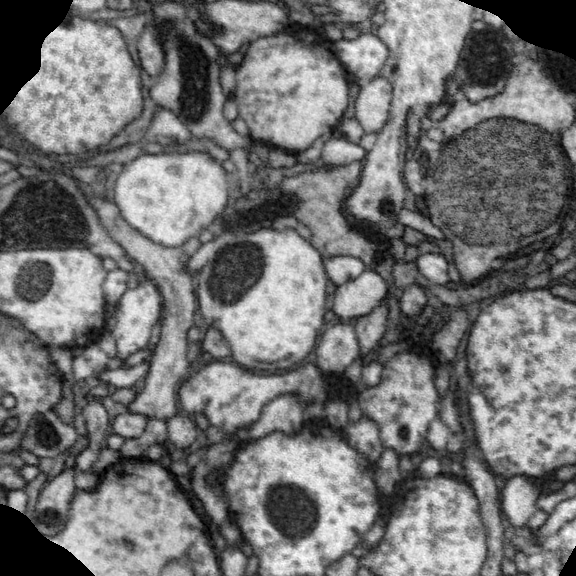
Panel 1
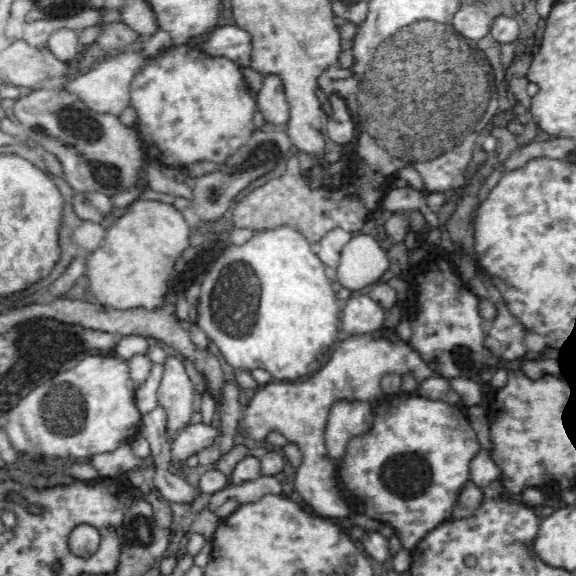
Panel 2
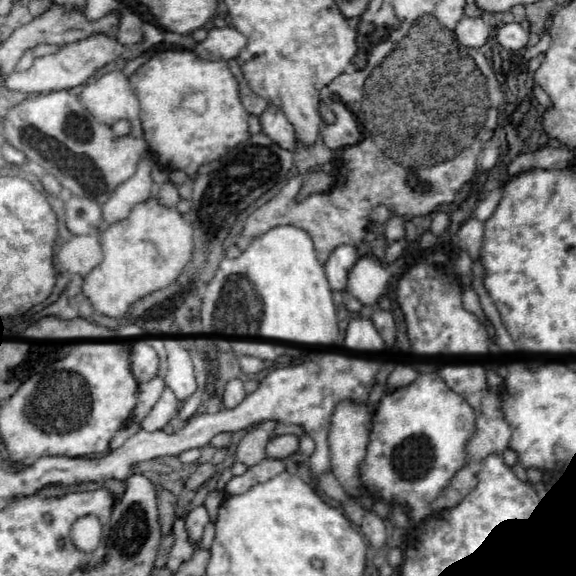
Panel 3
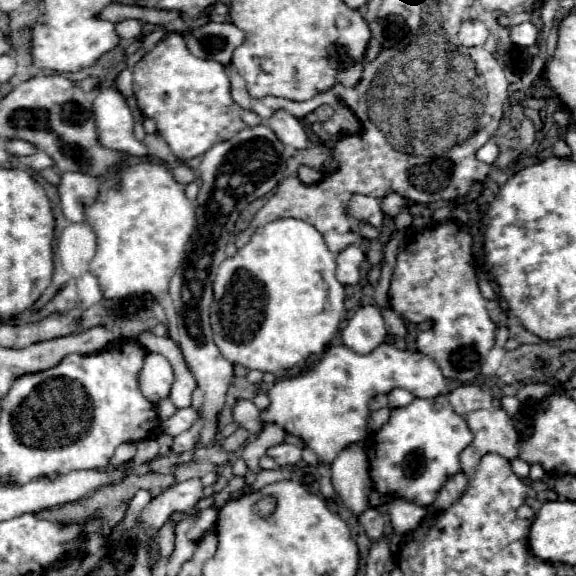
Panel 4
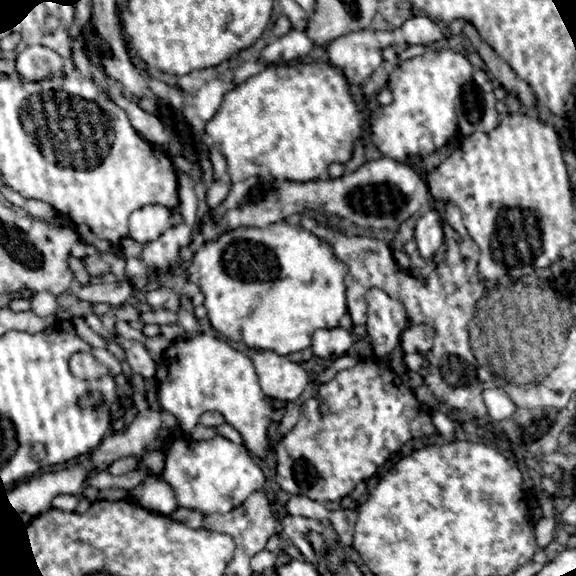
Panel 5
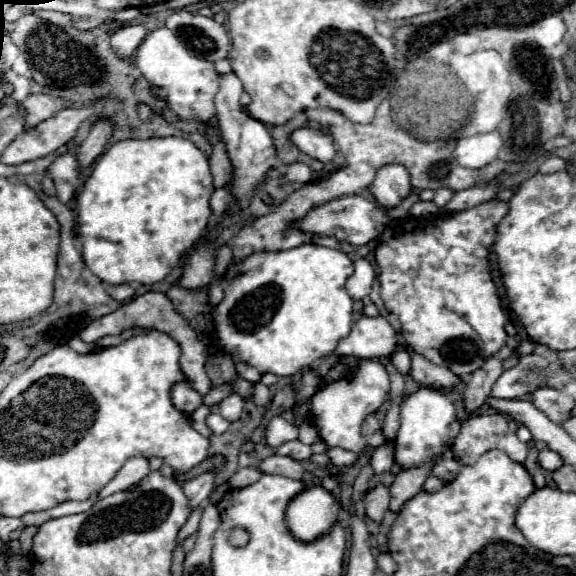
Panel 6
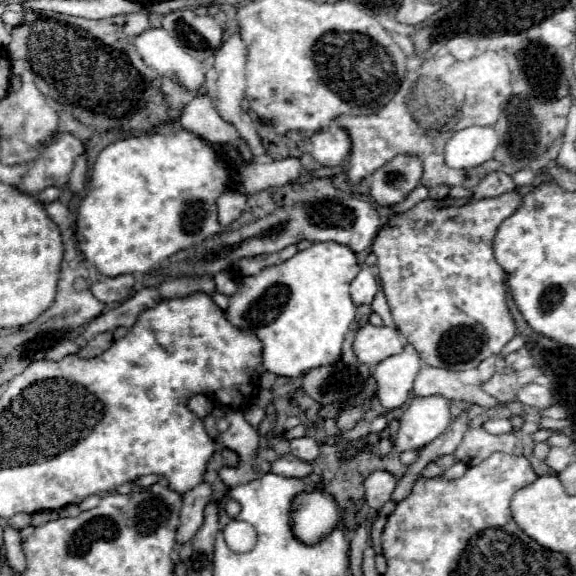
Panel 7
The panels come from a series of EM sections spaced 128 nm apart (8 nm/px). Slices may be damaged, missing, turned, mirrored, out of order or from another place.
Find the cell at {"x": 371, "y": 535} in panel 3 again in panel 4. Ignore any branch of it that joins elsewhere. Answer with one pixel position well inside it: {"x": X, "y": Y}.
{"x": 373, "y": 520}

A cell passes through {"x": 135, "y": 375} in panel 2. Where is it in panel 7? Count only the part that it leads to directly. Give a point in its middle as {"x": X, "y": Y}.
{"x": 202, "y": 406}

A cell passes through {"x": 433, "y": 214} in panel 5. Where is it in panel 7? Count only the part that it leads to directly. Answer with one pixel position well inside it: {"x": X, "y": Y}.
{"x": 331, "y": 147}

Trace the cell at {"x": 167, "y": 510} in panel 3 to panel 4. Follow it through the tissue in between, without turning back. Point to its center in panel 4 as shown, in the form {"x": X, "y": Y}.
{"x": 166, "y": 536}

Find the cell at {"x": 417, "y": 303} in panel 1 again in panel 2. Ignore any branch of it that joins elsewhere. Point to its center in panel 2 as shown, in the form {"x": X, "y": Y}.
{"x": 397, "y": 227}

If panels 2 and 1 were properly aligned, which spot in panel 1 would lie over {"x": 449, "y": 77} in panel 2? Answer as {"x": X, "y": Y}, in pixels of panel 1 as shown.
{"x": 533, "y": 185}

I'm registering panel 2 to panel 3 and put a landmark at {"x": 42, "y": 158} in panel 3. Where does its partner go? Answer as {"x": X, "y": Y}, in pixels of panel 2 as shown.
{"x": 43, "y": 145}

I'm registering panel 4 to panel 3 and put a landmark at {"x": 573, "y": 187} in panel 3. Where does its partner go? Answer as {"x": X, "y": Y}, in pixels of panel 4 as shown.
{"x": 574, "y": 176}

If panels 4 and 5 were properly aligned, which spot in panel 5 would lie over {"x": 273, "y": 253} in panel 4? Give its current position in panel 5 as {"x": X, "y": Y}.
{"x": 313, "y": 259}

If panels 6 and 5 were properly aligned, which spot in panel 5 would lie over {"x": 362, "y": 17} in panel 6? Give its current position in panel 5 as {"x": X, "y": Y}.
{"x": 564, "y": 236}

